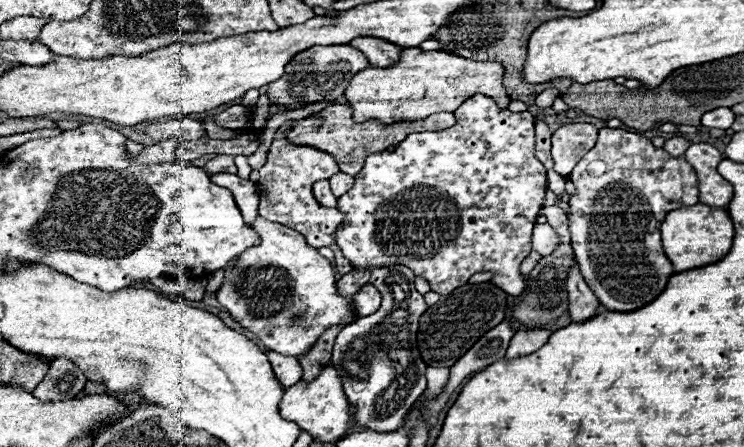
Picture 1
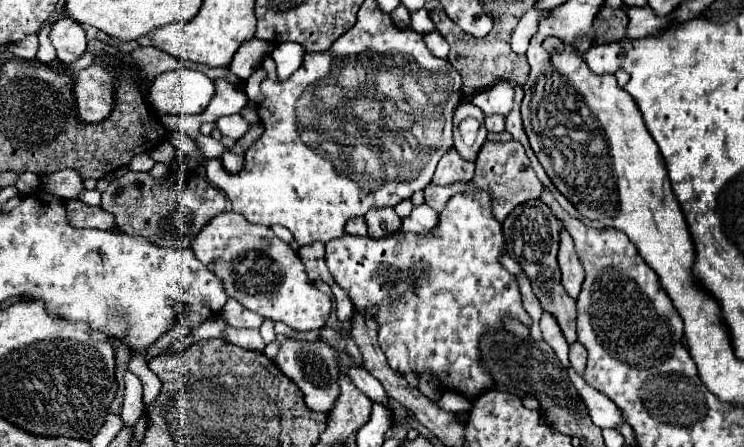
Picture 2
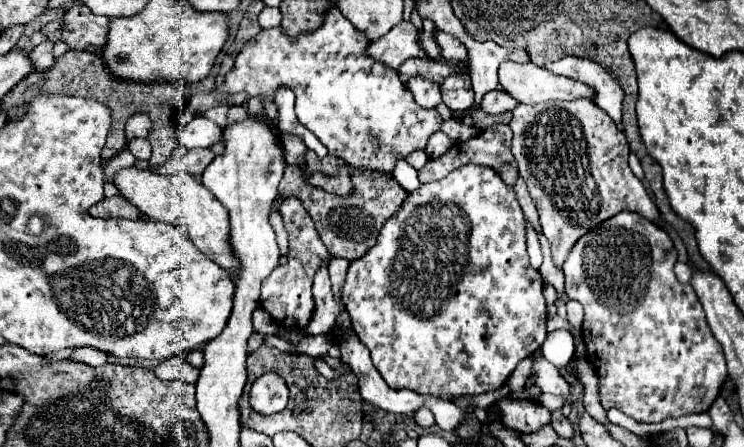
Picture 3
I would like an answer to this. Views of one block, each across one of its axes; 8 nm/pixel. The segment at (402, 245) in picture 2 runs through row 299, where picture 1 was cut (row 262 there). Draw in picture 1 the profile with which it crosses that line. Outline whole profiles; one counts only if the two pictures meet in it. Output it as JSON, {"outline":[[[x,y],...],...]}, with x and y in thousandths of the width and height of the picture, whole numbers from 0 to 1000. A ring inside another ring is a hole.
{"outline":[[[640,210],[629,224],[621,228],[621,237],[610,251],[613,260],[613,277],[608,286],[599,291],[589,291],[589,295],[559,295],[551,300],[546,313],[538,318],[538,327],[530,340],[508,340],[492,353],[489,376],[478,389],[478,407],[476,416],[454,443],[452,465],[462,479],[460,501],[452,510],[452,546],[460,559],[460,568],[470,582],[470,591],[476,600],[516,600],[516,595],[548,595],[559,617],[567,617],[578,631],[578,644],[589,658],[599,658],[608,653],[610,644],[618,644],[621,635],[629,631],[629,622],[634,613],[642,609],[661,609],[661,635],[669,635],[669,644],[675,644],[677,653],[688,658],[688,662],[699,662],[707,649],[707,626],[699,613],[699,586],[712,568],[712,537],[715,537],[715,510],[720,501],[720,483],[723,470],[728,465],[728,447],[734,434],[734,376],[728,371],[728,362],[723,362],[723,353],[718,349],[718,327],[720,327],[720,309],[718,309],[718,260],[707,246],[707,251],[685,251],[683,242],[675,246],[669,242],[669,233],[659,219],[659,215],[648,215]]]}

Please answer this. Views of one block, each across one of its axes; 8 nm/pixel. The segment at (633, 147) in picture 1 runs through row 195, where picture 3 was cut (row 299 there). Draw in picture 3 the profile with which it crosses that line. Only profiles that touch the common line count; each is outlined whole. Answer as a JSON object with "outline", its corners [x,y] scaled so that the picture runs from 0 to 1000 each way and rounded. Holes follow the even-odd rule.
{"outline":[[[836,474],[785,523],[755,595],[763,667],[785,685],[785,765],[790,805],[806,846],[806,899],[815,917],[831,913],[858,944],[952,922],[978,846],[970,774],[952,734],[933,644],[914,635],[906,617],[909,577],[906,541],[890,510],[876,497],[866,501],[858,479]]]}

